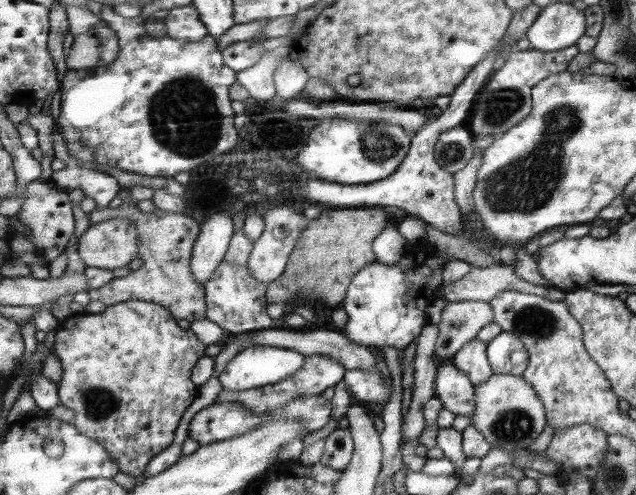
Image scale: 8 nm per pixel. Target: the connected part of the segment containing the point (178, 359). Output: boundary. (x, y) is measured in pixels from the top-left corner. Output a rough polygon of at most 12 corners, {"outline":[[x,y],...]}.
{"outline":[[153,302],[76,309],[50,350],[59,404],[142,475],[205,355]]}

